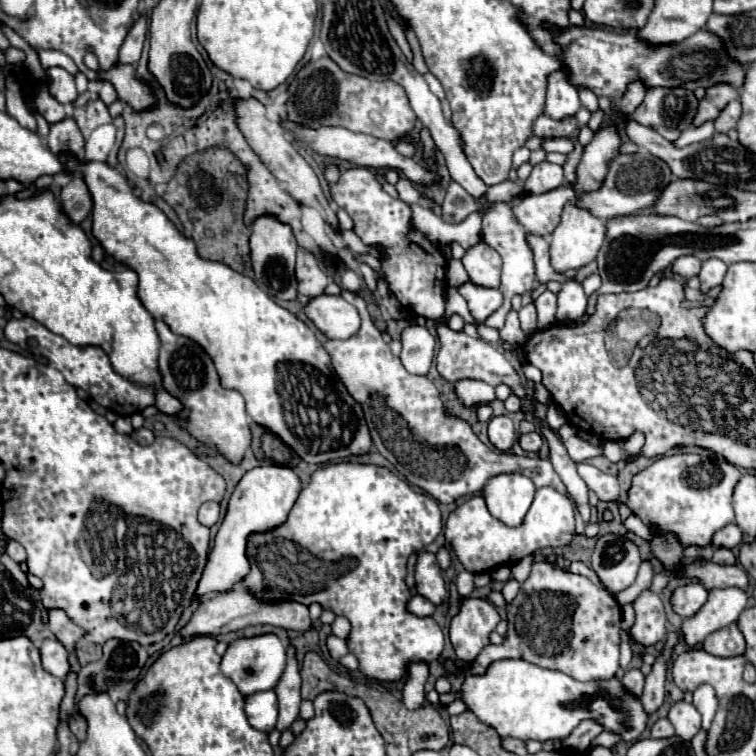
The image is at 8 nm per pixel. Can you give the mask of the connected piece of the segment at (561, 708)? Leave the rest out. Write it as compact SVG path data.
M523 659L493 661L483 675L467 675L461 685L461 699L469 711L477 715L501 737L517 739L565 739L581 719L601 719L607 731L615 731L623 741L637 741L647 725L647 715L617 679L601 683L581 683L569 679L561 671L541 669Z

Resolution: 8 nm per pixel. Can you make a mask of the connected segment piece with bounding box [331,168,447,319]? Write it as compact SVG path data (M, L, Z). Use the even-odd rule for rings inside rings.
M351 168L341 173L339 181L331 185L331 197L341 209L349 213L355 223L353 231L361 237L363 243L385 247L381 257L381 271L403 309L427 319L439 319L445 309L443 291L447 287L447 263L441 251L423 233L413 229L409 205L387 195L375 179L375 173L367 168Z

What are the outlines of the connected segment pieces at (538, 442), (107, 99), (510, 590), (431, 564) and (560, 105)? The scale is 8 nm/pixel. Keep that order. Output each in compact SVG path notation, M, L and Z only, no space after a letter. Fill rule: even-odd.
M535 431L535 433L527 433L527 435L519 435L519 445L523 451L529 451L529 453L535 453L541 449L543 445L543 439L541 435Z
M101 83L101 87L99 87L99 99L105 105L111 105L117 99L117 93L113 91L113 85L111 83Z
M509 579L502 589L502 594L505 600L510 603L516 597L519 589L521 588L521 584L517 582L515 579Z
M423 551L423 553L417 555L415 583L417 583L419 595L427 597L435 605L443 603L443 599L447 597L447 589L445 589L443 577L441 577L441 569L439 569L439 565L435 561L435 553Z
M555 71L549 77L549 87L547 87L547 105L545 105L545 113L551 119L567 119L577 115L577 111L581 109L579 103L579 95L577 89L567 83L567 71Z

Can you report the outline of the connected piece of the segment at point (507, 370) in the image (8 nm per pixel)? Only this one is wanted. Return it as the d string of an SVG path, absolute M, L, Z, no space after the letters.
M439 325L437 333L439 333L439 341L441 341L441 349L437 353L437 371L441 373L441 377L445 377L451 383L459 381L459 379L479 379L479 381L489 383L491 387L505 383L511 389L511 393L521 399L521 411L525 415L535 413L535 403L527 399L527 391L525 391L517 371L511 367L511 363L505 359L505 355L499 349L495 349L491 343L487 343L483 339L475 339L465 333L455 333L447 325Z

